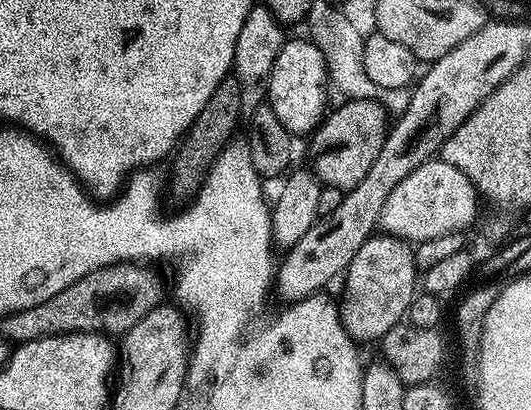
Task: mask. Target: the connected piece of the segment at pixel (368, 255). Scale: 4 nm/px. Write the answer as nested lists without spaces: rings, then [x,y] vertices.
[[[377,232],[358,247],[358,255],[350,259],[343,281],[344,301],[339,302],[339,307],[344,330],[357,343],[379,342],[390,327],[401,324],[407,318],[410,303],[417,295],[416,250],[402,237]]]

